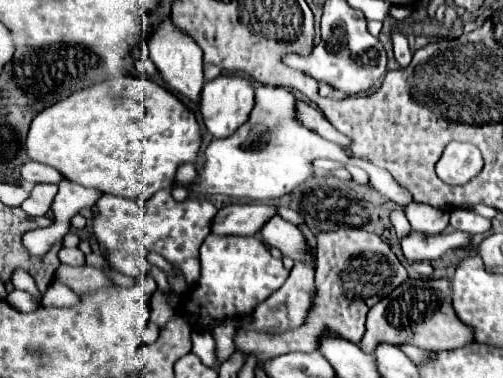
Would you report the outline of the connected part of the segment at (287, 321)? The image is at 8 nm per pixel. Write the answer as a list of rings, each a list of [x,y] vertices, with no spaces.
[[[295,264],[285,284],[273,292],[265,302],[261,302],[253,312],[253,322],[247,328],[269,330],[299,326],[311,308],[313,298],[313,268],[307,264]]]

